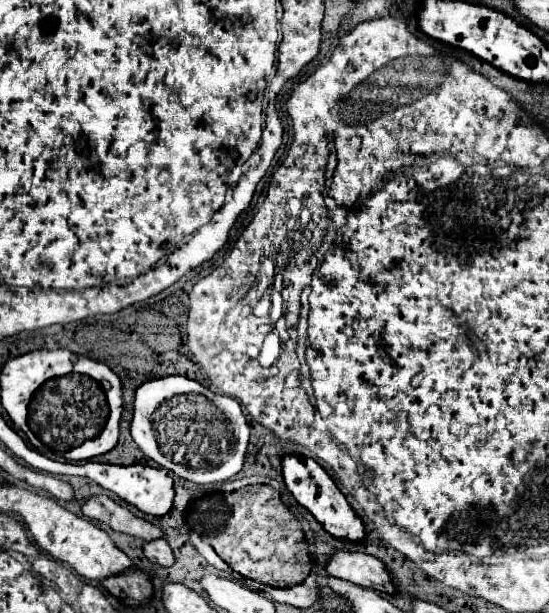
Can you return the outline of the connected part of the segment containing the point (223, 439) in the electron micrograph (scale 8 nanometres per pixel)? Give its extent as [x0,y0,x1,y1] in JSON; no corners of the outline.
[131,375,249,485]

